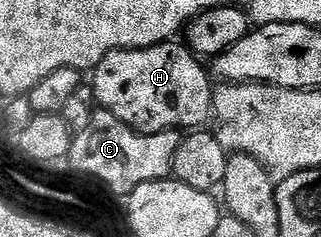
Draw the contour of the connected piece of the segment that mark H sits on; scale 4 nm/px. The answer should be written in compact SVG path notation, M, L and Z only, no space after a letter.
M164 41L146 49L116 49L108 53L92 70L91 88L96 104L106 109L137 133L162 133L168 129L193 131L210 120L213 112L214 82L208 68L200 65L192 49L181 43Z

